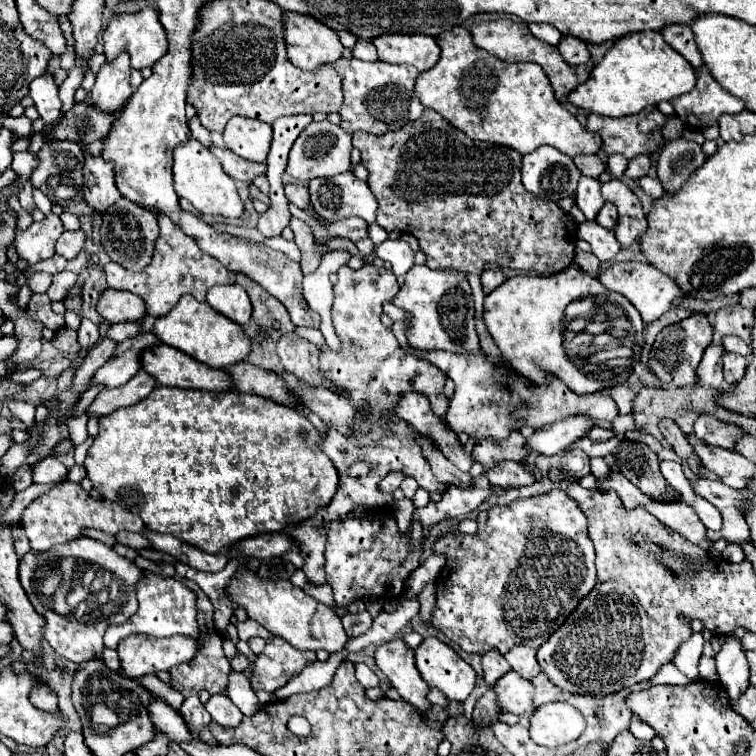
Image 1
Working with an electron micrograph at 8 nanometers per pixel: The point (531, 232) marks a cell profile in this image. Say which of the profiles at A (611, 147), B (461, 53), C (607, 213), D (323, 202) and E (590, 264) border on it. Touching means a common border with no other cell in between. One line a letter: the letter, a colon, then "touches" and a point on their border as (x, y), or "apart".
A: apart
B: touches (471, 138)
C: apart
D: touches (375, 197)
E: touches (574, 255)

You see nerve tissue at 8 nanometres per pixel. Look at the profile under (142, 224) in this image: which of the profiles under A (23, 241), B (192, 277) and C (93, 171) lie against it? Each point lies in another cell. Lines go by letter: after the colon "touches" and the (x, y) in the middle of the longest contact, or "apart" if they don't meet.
A: apart
B: touches (152, 255)
C: touches (112, 205)

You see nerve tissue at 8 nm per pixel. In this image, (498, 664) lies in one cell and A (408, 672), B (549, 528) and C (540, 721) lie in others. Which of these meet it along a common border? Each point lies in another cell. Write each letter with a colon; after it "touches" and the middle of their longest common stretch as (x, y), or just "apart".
A: apart
B: touches (494, 648)
C: apart

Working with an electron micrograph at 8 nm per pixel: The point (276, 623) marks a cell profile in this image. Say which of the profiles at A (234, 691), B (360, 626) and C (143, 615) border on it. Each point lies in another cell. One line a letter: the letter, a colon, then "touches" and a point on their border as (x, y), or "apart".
A: apart
B: touches (344, 627)
C: apart

